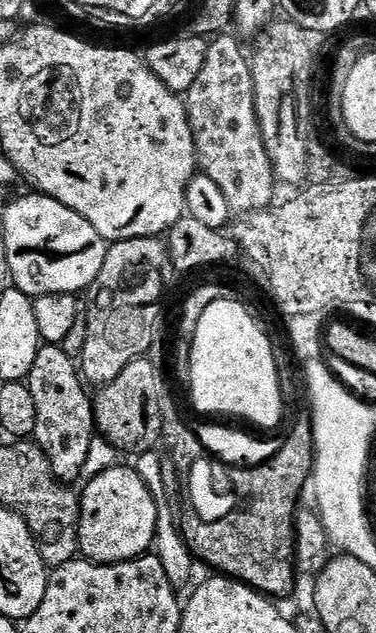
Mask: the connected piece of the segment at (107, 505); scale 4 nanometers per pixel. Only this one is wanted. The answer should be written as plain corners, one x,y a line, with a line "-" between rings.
116,464
112,468
108,468
104,472
100,472
95,478
89,479
85,484
86,487
81,487
80,501
82,507
80,508
80,524
78,525
78,549
81,557
85,558
87,562
127,562
133,558
140,558
153,547
154,533
156,532
156,524
158,523
158,503
152,496
152,492
148,488
148,484
144,480
140,480
137,469
130,470
123,464

